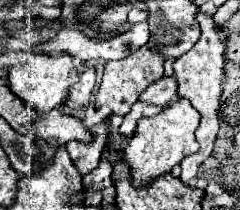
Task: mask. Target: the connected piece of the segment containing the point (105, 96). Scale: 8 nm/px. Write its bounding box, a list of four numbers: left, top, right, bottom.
[95,46,163,116]

